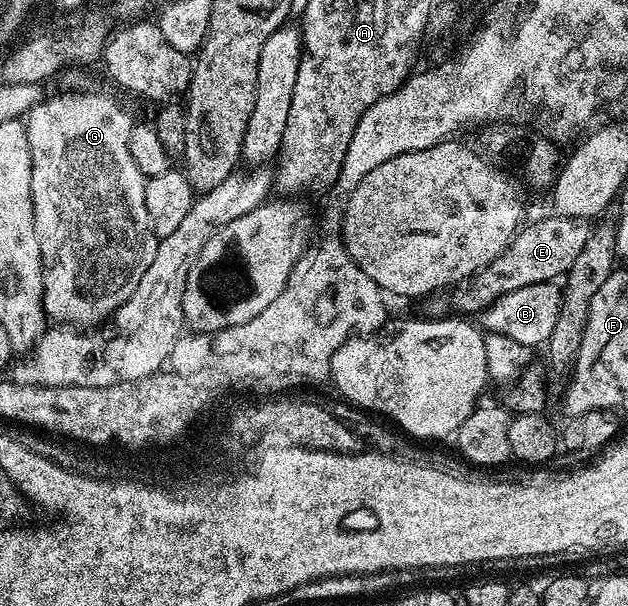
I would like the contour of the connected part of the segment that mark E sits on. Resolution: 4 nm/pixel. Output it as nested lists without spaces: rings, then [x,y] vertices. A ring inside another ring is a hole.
[[[550,217],[539,218],[531,223],[528,221],[518,230],[497,260],[478,270],[471,278],[450,287],[451,306],[460,310],[455,312],[463,316],[475,316],[486,306],[492,306],[503,294],[517,292],[517,288],[529,288],[529,284],[562,279],[573,260],[577,260],[581,248],[585,248],[585,240],[589,240],[592,227],[577,218]]]

